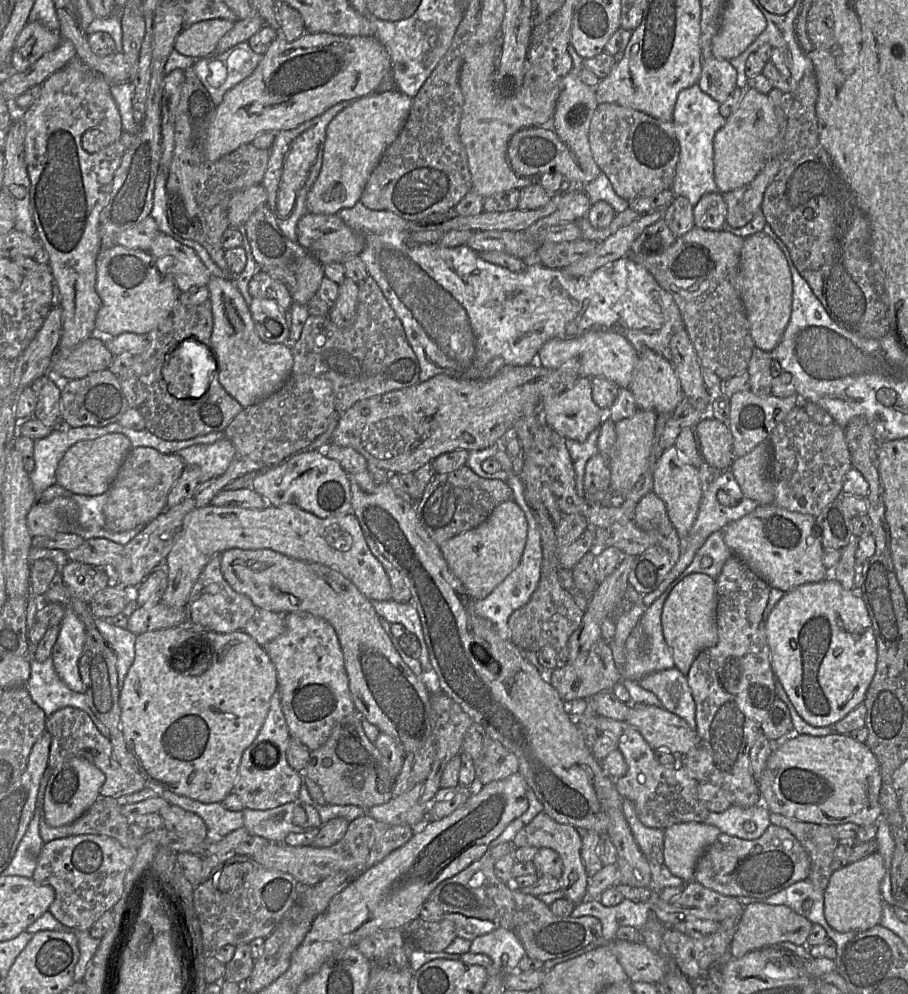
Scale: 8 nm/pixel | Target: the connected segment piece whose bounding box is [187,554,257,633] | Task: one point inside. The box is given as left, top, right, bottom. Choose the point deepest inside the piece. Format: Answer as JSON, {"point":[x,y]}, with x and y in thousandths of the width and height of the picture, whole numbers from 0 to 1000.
{"point":[235,608]}

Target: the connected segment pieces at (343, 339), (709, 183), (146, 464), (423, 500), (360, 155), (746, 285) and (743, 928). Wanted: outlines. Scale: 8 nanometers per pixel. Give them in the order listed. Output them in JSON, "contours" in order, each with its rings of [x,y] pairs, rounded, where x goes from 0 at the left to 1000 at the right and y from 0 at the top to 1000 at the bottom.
{"contours":[[[[406,277],[394,286],[392,320],[385,329],[371,329],[362,318],[341,317],[333,330],[329,341],[320,348],[324,363],[323,375],[339,376],[362,382],[367,390],[369,412],[373,415],[380,414],[400,401],[448,390],[463,384],[460,360],[448,342],[442,323],[416,286]]],[[[769,85],[749,92],[743,105],[741,123],[749,154],[739,191],[743,197],[757,199],[762,207],[774,196],[792,192],[786,180],[785,141],[801,121],[793,115],[792,110],[793,104],[774,93]]],[[[159,449],[145,451],[118,494],[113,515],[119,532],[149,535],[173,521],[184,511],[184,499],[203,471],[203,463],[194,456],[178,457]]],[[[511,468],[494,476],[480,476],[456,511],[470,537],[486,548],[528,529],[540,520],[550,507],[564,503],[567,503],[566,495],[558,485],[531,481]]],[[[439,91],[409,94],[387,103],[361,125],[356,150],[355,166],[347,183],[338,195],[338,213],[345,215],[372,215],[378,209],[389,208],[424,150],[437,139],[450,116],[454,99]]],[[[841,232],[820,239],[815,255],[812,280],[831,349],[850,353],[860,344],[870,323],[873,284],[863,255]]],[[[837,907],[819,912],[811,939],[804,950],[804,964],[815,964],[820,960],[841,953],[870,948],[878,952],[888,950],[895,929],[865,910],[849,910]]]]}

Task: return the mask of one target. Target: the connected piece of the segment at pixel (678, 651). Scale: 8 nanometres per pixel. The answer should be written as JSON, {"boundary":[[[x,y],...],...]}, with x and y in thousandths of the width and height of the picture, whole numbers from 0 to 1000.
{"boundary":[[[761,576],[738,595],[728,618],[731,643],[738,651],[743,671],[757,679],[768,659],[791,644],[790,595],[787,582],[774,576]]]}

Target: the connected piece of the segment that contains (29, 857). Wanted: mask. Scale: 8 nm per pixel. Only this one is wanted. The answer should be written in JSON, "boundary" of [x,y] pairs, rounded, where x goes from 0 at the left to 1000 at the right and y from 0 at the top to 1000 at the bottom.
{"boundary":[[[39,815],[37,821],[25,841],[18,858],[10,871],[2,877],[2,881],[24,881],[35,883],[48,846],[44,841],[44,820]]]}

